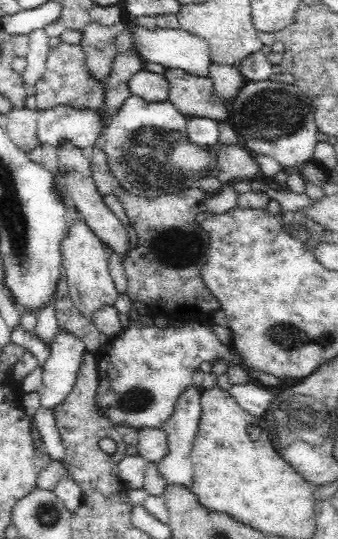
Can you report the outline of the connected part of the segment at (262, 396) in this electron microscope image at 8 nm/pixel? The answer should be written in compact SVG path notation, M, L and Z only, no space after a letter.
M254 382L233 385L229 389L232 398L238 402L242 410L256 419L261 419L273 401L274 395Z

